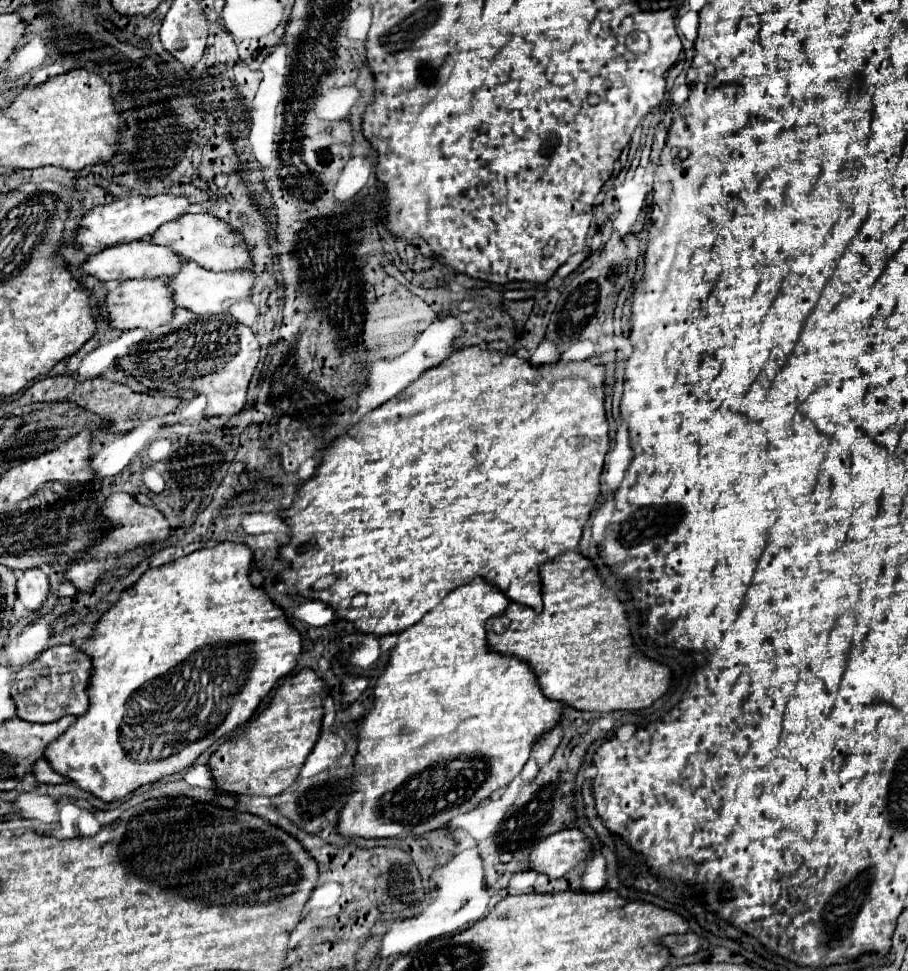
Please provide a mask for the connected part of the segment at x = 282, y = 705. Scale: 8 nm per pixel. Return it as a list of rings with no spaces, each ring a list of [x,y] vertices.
[[[309,668],[287,678],[271,700],[273,704],[263,710],[245,732],[225,740],[209,758],[219,790],[269,798],[285,792],[297,780],[309,752],[317,742],[321,720],[325,716],[323,702],[327,696],[329,688]]]

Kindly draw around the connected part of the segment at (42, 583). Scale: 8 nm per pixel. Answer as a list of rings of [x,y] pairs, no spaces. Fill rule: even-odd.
[[[31,568],[17,578],[17,596],[27,610],[39,610],[49,596],[49,576],[41,568]]]

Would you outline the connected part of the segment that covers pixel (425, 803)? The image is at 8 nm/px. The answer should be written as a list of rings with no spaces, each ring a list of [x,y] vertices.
[[[473,580],[473,584],[465,584],[465,586],[457,588],[457,592],[451,592],[441,604],[437,604],[437,608],[433,608],[433,612],[427,612],[417,624],[413,624],[413,628],[407,628],[405,632],[399,634],[399,640],[391,652],[391,660],[389,660],[383,676],[375,684],[375,704],[369,710],[369,714],[365,716],[365,720],[361,722],[361,728],[359,728],[361,732],[357,732],[359,752],[357,752],[357,760],[355,760],[355,764],[357,764],[355,766],[355,784],[351,788],[351,796],[349,796],[349,800],[341,812],[341,818],[339,818],[341,834],[345,834],[345,836],[355,834],[361,838],[407,838],[409,834],[423,836],[425,832],[445,828],[453,816],[473,810],[481,800],[485,800],[495,790],[509,784],[523,770],[525,762],[529,759],[531,746],[545,734],[553,732],[553,728],[559,724],[563,704],[559,700],[549,700],[543,696],[533,668],[527,662],[519,660],[517,656],[495,652],[487,642],[487,630],[485,630],[487,620],[503,614],[507,606],[509,606],[509,600],[505,600],[505,596],[501,596],[501,592],[497,592],[497,588],[489,588],[489,584],[485,584],[485,580]]]

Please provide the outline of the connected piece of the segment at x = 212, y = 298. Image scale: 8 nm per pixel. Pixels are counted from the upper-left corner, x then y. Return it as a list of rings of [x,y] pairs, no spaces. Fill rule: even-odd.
[[[189,260],[183,264],[181,272],[167,278],[167,282],[173,290],[173,298],[175,298],[177,306],[189,308],[195,314],[221,314],[221,312],[227,312],[237,302],[251,300],[251,288],[255,284],[255,274],[251,270],[211,272]]]

